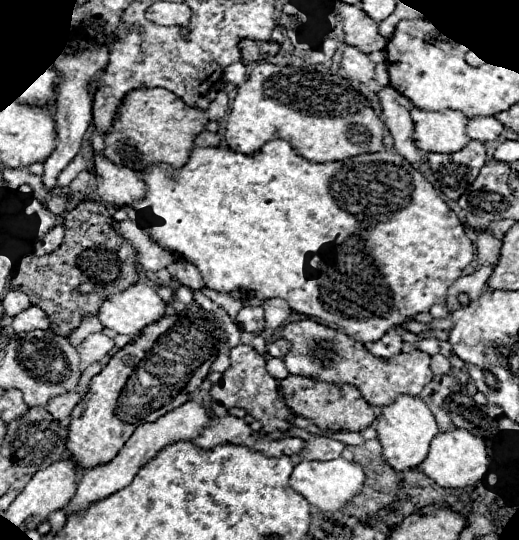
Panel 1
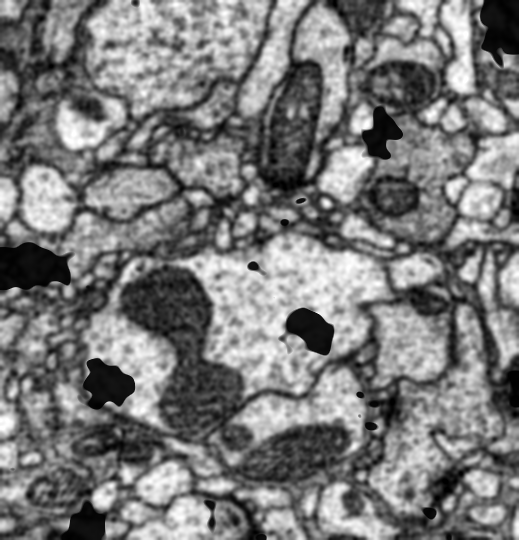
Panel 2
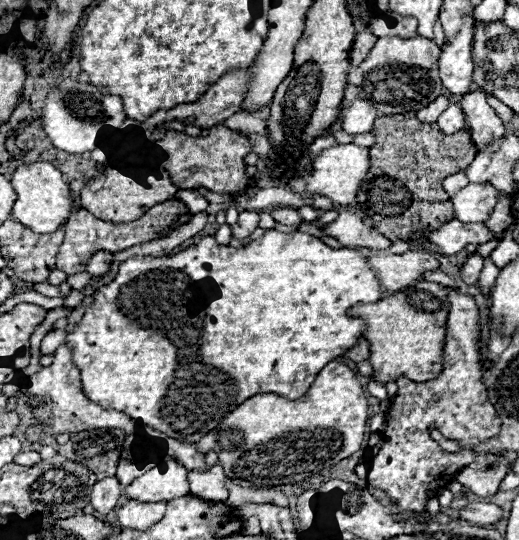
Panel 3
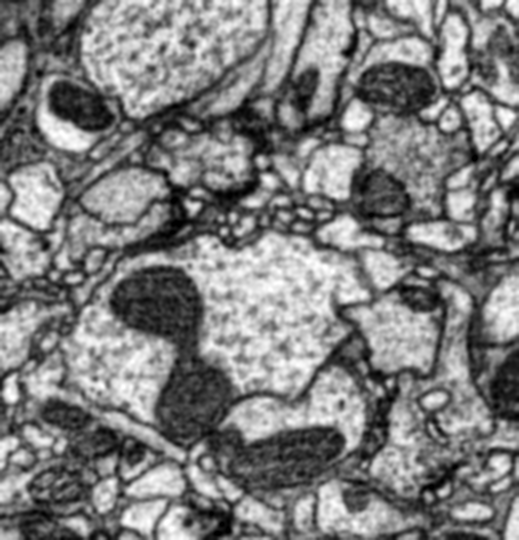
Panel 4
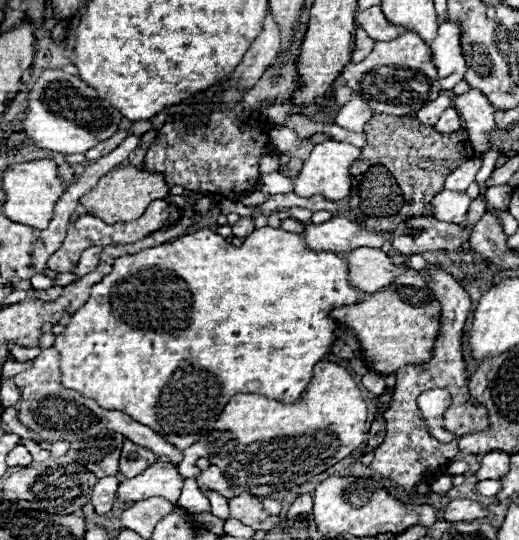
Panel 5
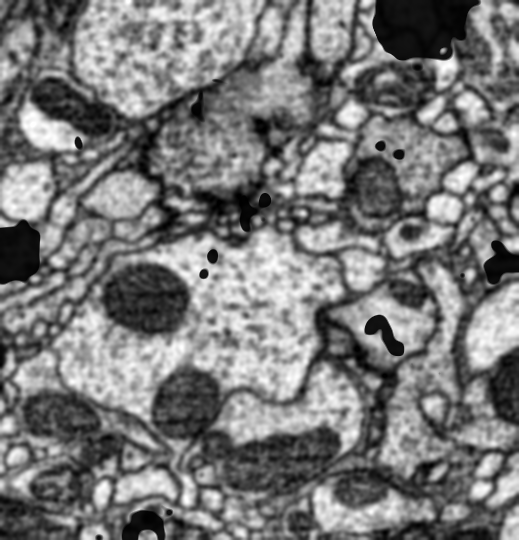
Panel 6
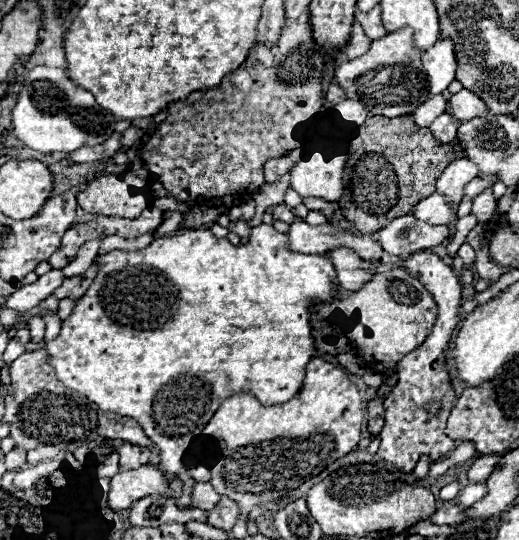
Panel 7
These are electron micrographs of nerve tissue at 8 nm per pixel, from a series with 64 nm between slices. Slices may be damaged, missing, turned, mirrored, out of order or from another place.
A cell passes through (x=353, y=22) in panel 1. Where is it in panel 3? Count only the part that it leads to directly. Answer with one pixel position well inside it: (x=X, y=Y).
(x=279, y=522)

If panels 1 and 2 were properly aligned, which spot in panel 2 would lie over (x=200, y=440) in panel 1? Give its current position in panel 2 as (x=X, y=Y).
(x=227, y=93)

